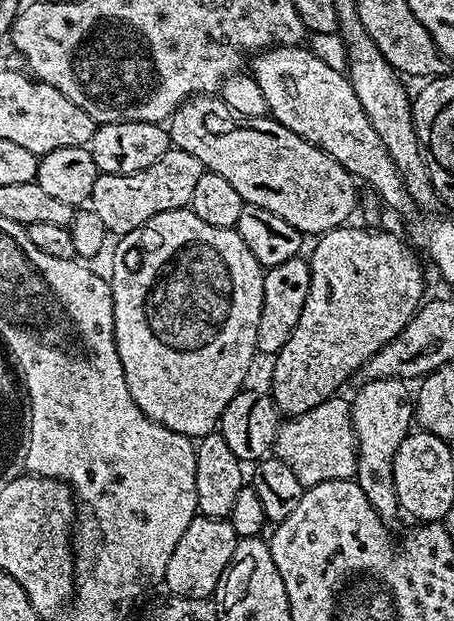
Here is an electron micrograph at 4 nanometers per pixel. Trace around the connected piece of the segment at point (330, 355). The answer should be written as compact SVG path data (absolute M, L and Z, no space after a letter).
M343 225L334 228L332 231L325 231L323 235L315 240L316 248L313 249L312 255L310 254L310 258L308 259L310 293L306 293L306 305L302 305L302 317L298 317L298 325L294 325L294 333L290 333L290 341L286 341L286 345L282 345L280 352L274 356L273 363L276 364L272 367L272 388L270 388L270 394L281 416L295 417L301 415L318 405L322 405L326 400L333 398L339 392L336 390L351 375L355 376L360 368L364 366L364 363L370 361L370 357L374 357L374 353L378 353L378 349L382 349L394 337L398 337L398 333L402 333L402 329L411 321L413 315L416 314L417 307L420 306L422 300L425 298L424 271L420 268L419 261L416 260L417 252L407 242L404 244L398 236L391 235L388 231L374 231L378 229L369 229L364 225L361 225L362 227L350 226Z

